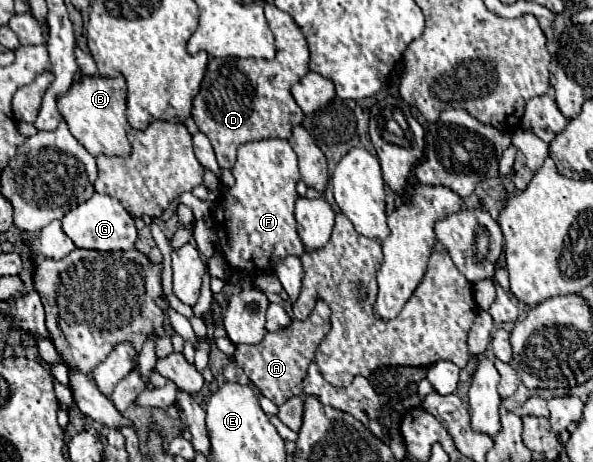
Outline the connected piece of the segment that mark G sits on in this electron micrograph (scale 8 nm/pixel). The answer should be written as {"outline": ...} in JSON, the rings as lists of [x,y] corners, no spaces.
{"outline":[[[97,192],[85,204],[79,204],[75,210],[65,214],[61,226],[77,248],[87,248],[87,250],[101,250],[101,252],[131,250],[137,240],[135,222],[131,214],[121,206],[121,202]]]}

